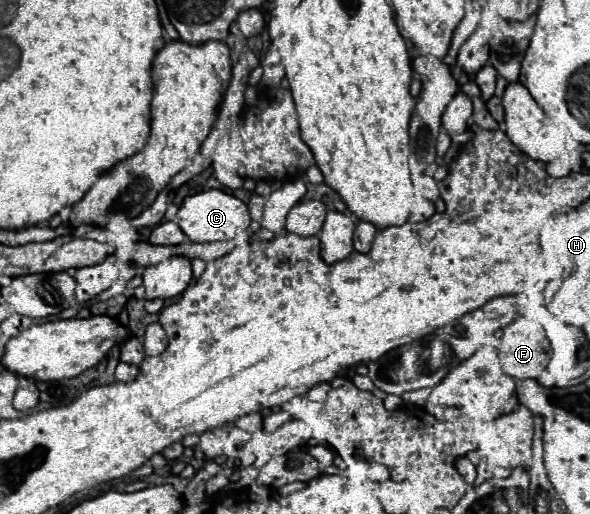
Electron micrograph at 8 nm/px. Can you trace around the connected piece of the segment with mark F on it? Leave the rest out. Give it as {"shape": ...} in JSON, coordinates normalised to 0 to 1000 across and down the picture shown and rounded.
{"shape":[[[878,619],[868,630],[861,630],[851,646],[851,669],[847,669],[847,708],[854,724],[875,739],[912,739],[922,743],[929,704],[936,696],[936,669],[922,646],[922,638],[895,619]]]}

